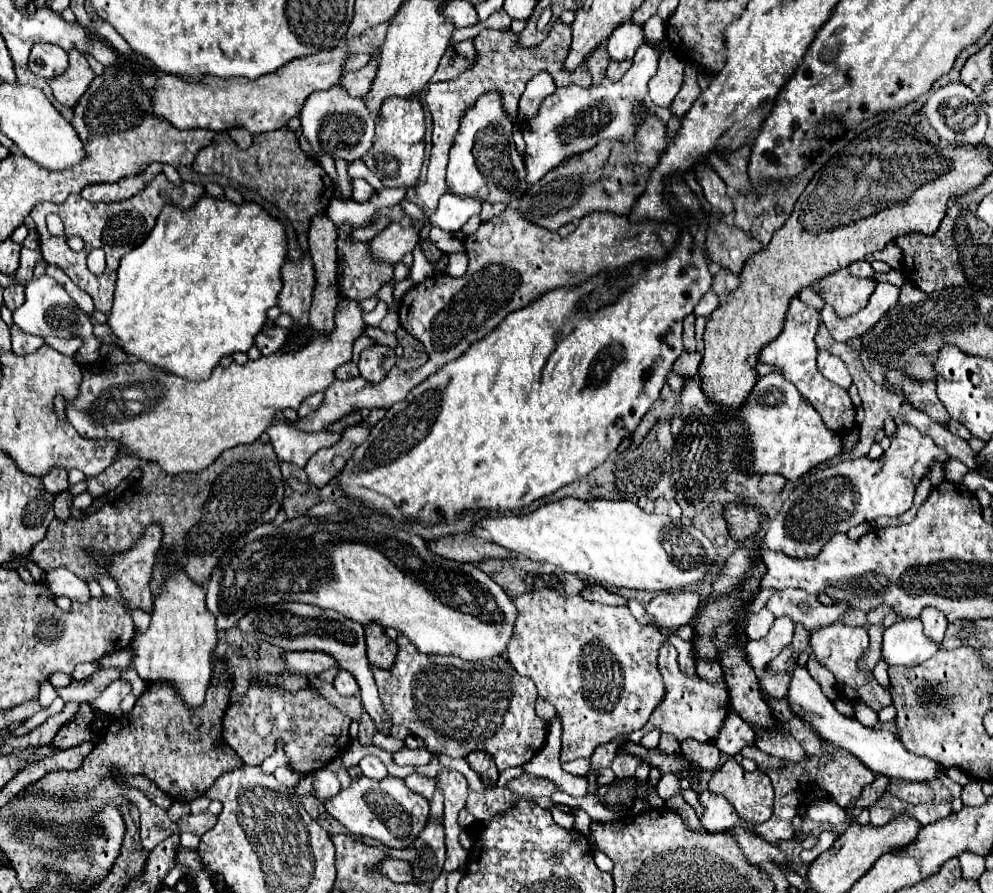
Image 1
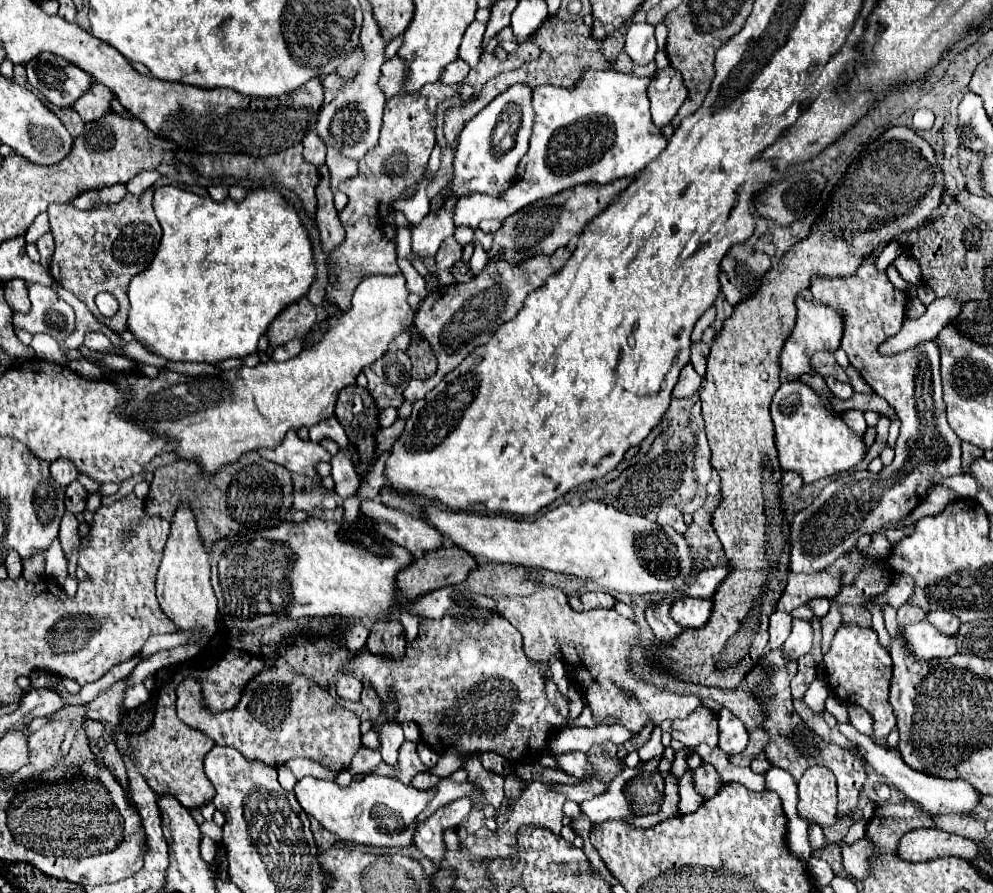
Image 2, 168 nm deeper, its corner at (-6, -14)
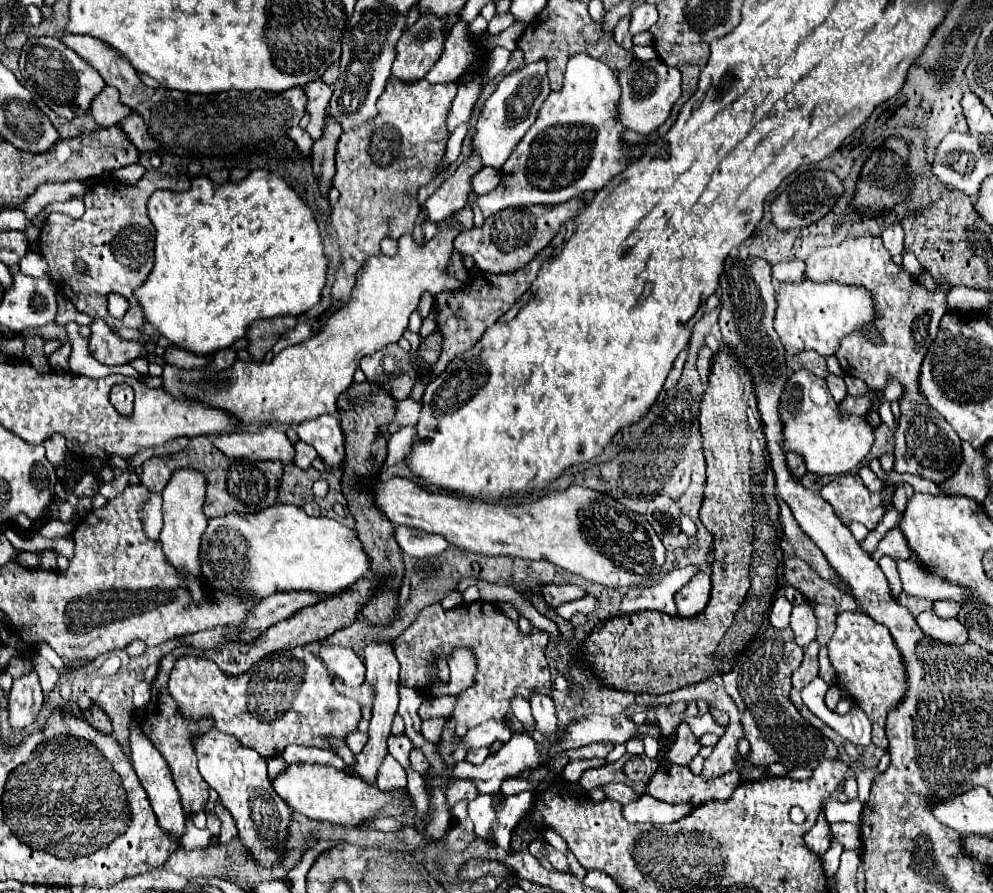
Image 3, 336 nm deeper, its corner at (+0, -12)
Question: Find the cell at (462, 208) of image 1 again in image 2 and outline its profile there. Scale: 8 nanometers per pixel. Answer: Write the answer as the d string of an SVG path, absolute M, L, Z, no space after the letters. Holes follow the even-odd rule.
M587 68L581 74L581 80L573 88L555 88L555 86L537 86L533 90L533 108L535 108L535 126L527 154L517 166L517 176L513 186L499 198L489 194L471 194L469 198L459 198L455 206L455 224L467 224L477 228L481 220L505 220L527 204L533 204L541 198L555 196L563 190L575 188L579 184L607 184L613 180L635 176L651 160L655 160L661 150L667 146L663 132L651 122L647 84L651 78L637 78L633 74L621 74L615 70L593 70Z

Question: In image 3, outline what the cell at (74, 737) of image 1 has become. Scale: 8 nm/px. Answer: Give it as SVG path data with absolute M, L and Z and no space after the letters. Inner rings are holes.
M95 704L87 712L83 712L83 718L85 718L85 722L93 724L93 728L97 728L99 732L111 734L111 720L109 720L109 716L105 716L105 712L95 708Z

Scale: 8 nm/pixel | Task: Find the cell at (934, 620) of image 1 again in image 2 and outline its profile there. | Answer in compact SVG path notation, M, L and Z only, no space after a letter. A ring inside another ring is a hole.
M947 610L929 612L929 614L927 614L927 620L929 620L931 624L935 624L943 634L951 634L951 636L955 636L955 634L959 632L959 626L961 626L959 618L955 618L955 614L951 614L951 612L947 612Z

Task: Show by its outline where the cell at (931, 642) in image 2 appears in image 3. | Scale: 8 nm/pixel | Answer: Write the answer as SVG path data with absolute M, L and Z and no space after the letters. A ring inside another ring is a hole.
M927 610L927 612L921 612L915 620L919 628L923 630L923 634L933 640L939 640L945 644L965 644L967 642L965 626L957 618L941 620L931 610Z

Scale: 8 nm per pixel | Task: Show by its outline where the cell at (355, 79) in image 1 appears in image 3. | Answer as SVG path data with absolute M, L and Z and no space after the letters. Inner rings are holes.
M421 16L397 42L397 56L391 76L399 78L401 82L421 80L435 64L437 56L441 56L445 38L447 36L441 24L437 24L435 16Z

